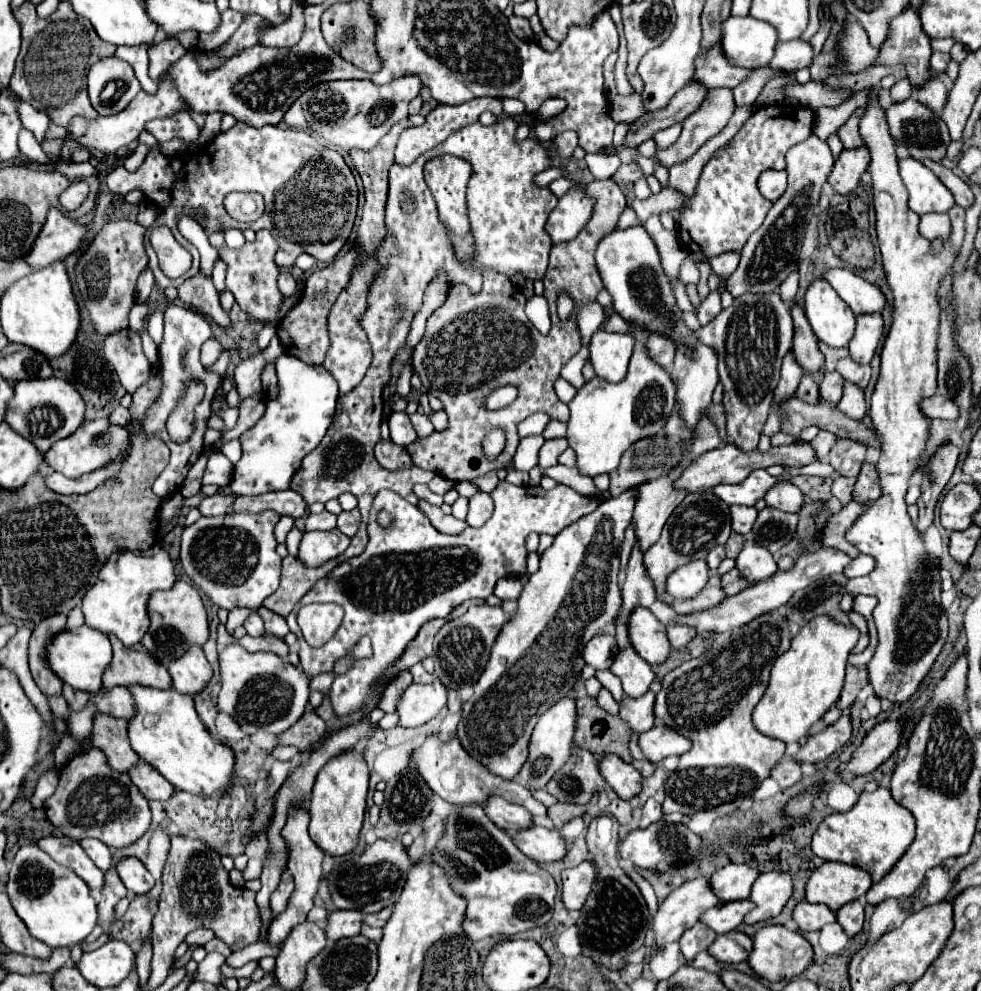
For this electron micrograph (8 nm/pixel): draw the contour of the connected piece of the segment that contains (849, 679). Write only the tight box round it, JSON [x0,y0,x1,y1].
[836,664,868,711]

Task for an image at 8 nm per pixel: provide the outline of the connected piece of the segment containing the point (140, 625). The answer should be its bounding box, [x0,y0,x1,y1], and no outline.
[82,547,176,647]

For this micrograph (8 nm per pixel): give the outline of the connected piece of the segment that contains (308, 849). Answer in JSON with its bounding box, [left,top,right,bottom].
[266,809,324,945]

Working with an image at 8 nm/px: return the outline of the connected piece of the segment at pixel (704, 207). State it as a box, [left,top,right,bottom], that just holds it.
[678,105,814,257]

